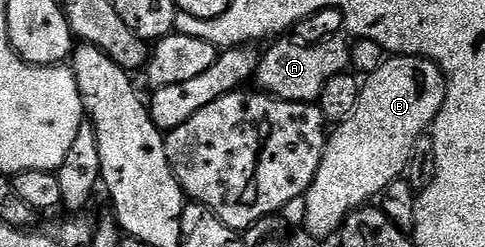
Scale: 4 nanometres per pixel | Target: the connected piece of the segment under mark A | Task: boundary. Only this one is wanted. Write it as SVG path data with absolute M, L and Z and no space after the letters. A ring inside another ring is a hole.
M329 36L318 44L296 44L293 40L285 40L289 38L274 39L268 45L270 48L261 52L255 77L256 87L274 100L303 104L320 101L323 86L327 86L335 74L346 71L351 64L350 41L341 36Z

